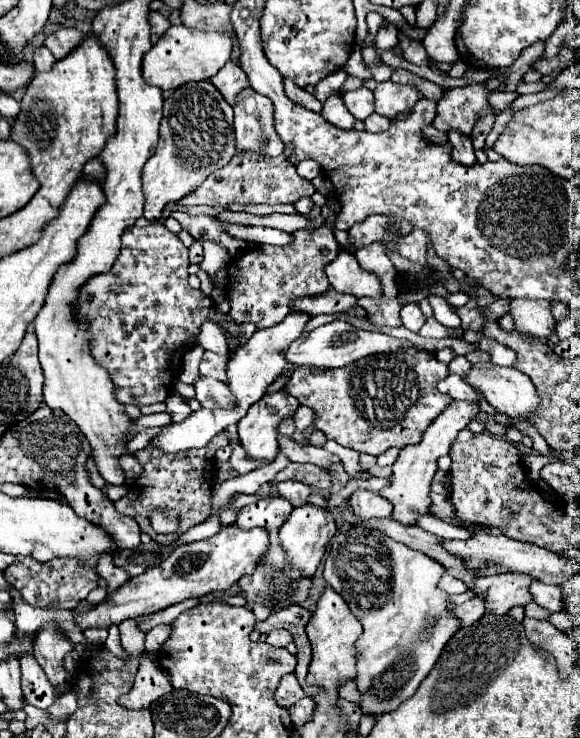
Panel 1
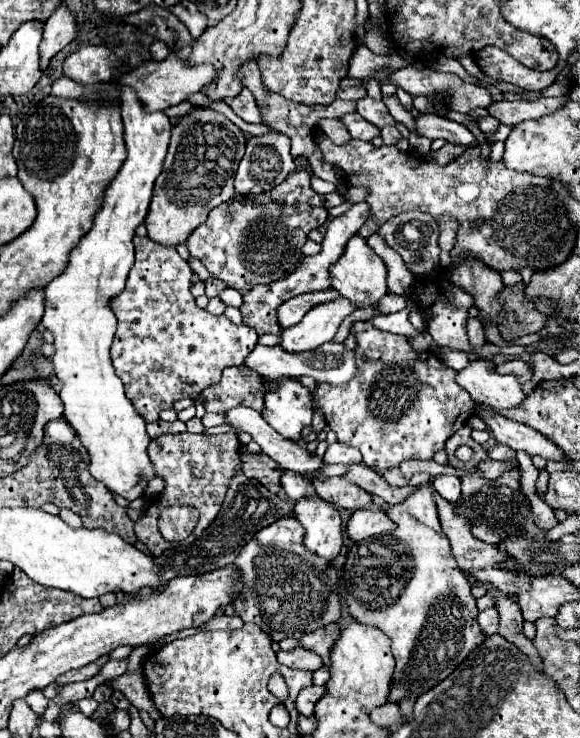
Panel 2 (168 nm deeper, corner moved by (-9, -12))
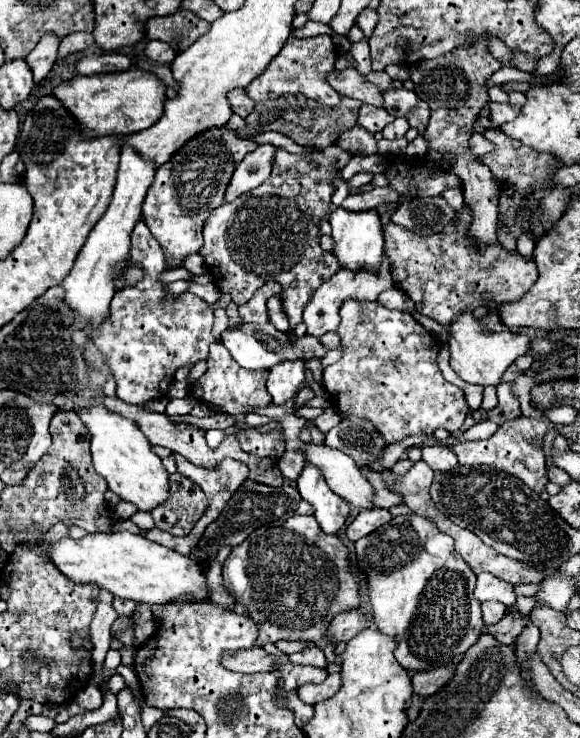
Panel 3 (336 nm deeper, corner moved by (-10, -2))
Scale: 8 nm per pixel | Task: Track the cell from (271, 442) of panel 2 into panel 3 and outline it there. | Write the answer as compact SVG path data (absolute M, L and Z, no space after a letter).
M306 444L304 456L310 464L318 466L324 472L324 478L334 494L344 498L348 504L358 506L360 510L372 510L374 504L374 488L362 476L356 462L342 454L340 450L332 450L330 446Z

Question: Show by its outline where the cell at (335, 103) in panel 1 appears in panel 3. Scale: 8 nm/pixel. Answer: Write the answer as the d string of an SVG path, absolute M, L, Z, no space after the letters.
M362 104L360 114L358 114L358 126L370 130L372 134L380 132L386 124L390 124L394 120L392 114L388 114L384 108L378 106L370 106L370 104Z

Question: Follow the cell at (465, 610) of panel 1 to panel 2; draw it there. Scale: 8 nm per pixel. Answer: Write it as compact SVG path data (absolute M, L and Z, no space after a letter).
M487 608L487 610L479 612L477 622L479 622L479 626L481 626L483 634L485 634L485 636L491 636L491 634L495 634L495 632L497 632L499 614L497 614L497 610L495 610L495 608Z

